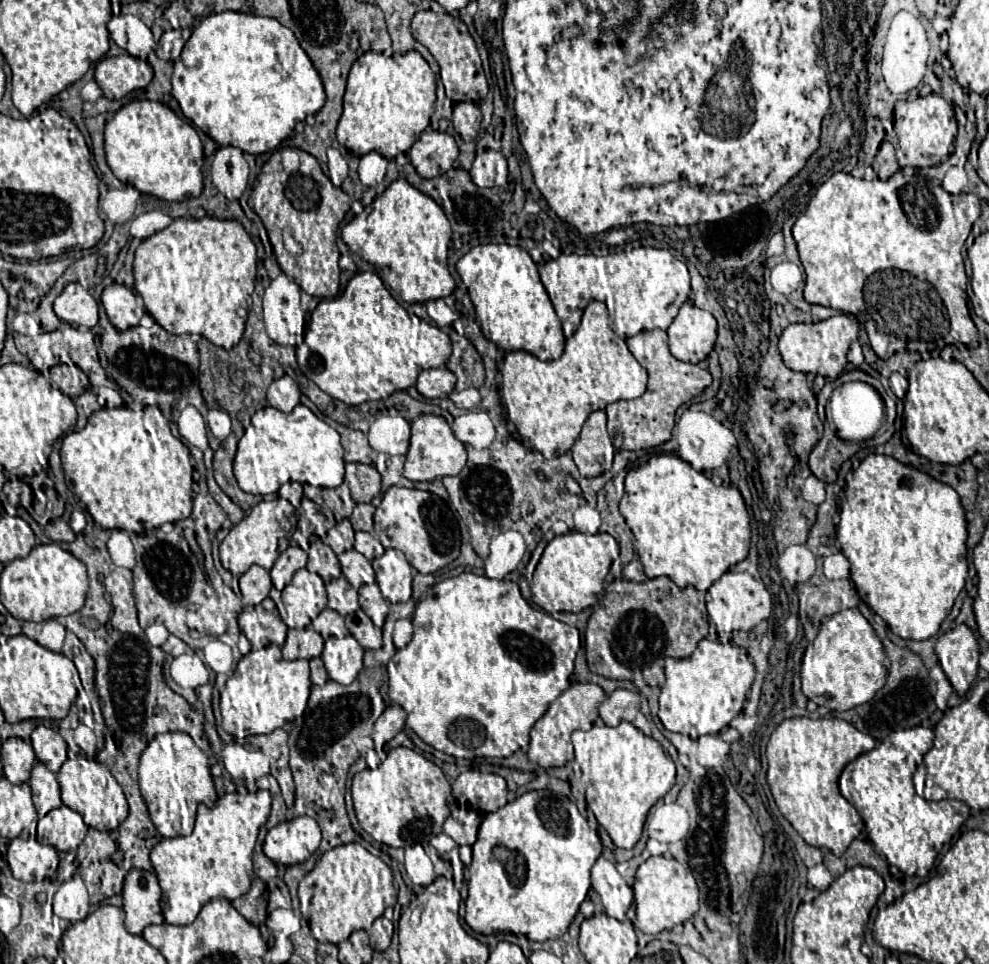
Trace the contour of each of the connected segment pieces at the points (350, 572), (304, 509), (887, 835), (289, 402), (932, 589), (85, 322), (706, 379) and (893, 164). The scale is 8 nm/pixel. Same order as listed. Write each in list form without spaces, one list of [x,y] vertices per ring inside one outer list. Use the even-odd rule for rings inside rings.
[[[347,550],[347,552],[339,554],[339,562],[343,568],[343,576],[351,582],[351,586],[355,590],[363,584],[375,582],[375,572],[371,568],[371,562],[357,550]]]
[[[303,498],[298,512],[299,519],[291,540],[292,544],[296,544],[308,552],[310,548],[309,537],[316,535],[324,540],[332,524],[319,511],[317,504],[307,498]]]
[[[915,726],[893,732],[871,752],[861,754],[845,766],[839,778],[839,790],[851,802],[865,822],[875,852],[905,874],[925,878],[935,864],[941,848],[969,818],[969,806],[961,800],[929,802],[915,794],[913,772],[933,746],[933,729]]]
[[[287,374],[273,380],[273,384],[267,390],[267,402],[285,414],[289,414],[299,404],[299,396],[299,386]]]
[[[869,454],[847,482],[836,544],[851,562],[851,580],[861,600],[887,622],[891,632],[905,640],[927,640],[937,634],[965,586],[967,527],[965,509],[951,486],[891,456]]]
[[[77,282],[65,286],[55,300],[55,314],[71,326],[95,326],[99,320],[99,306],[95,298]]]
[[[659,328],[645,330],[627,340],[627,346],[631,354],[637,358],[637,362],[649,372],[649,384],[647,392],[635,400],[621,400],[613,402],[605,408],[607,412],[607,432],[613,440],[615,450],[643,450],[653,448],[657,444],[663,444],[671,438],[671,430],[675,426],[675,410],[689,402],[691,398],[703,394],[703,390],[711,384],[709,370],[681,362],[673,358],[667,344],[667,334]]]
[[[882,142],[872,167],[879,179],[883,181],[887,180],[900,169],[896,159],[895,148],[890,142]]]

